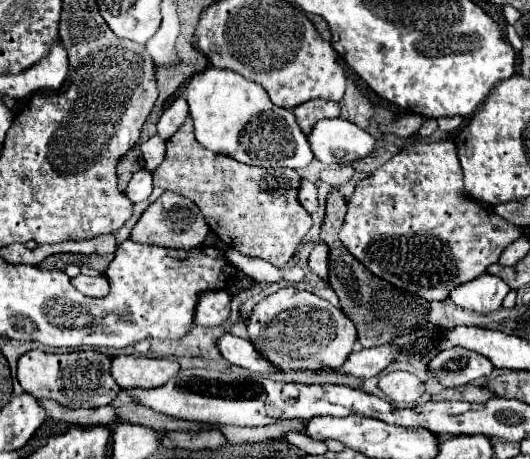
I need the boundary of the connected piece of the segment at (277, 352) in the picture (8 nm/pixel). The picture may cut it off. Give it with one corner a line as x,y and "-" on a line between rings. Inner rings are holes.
280,288
254,306
248,320
248,336
252,346
284,372
322,370
340,368
346,362
356,342
356,328
342,310
320,296
300,288

